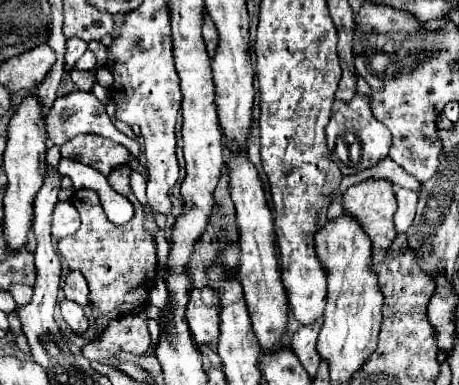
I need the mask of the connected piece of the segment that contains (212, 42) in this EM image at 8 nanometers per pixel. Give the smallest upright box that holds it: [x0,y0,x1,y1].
[202,16,218,56]

